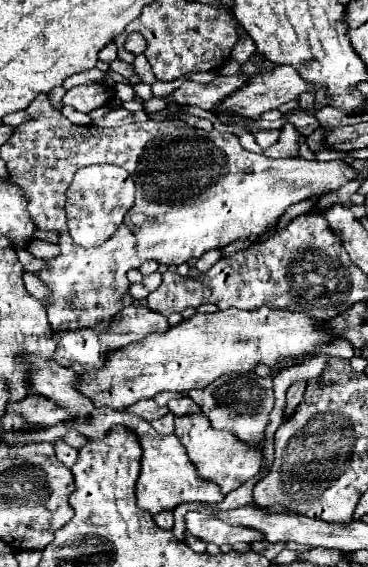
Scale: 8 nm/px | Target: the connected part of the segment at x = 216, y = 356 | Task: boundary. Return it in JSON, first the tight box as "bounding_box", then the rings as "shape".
{"bounding_box":[74,308,332,410],"shape":[[[256,308],[256,310],[218,310],[212,314],[192,314],[190,318],[182,320],[178,326],[172,326],[164,334],[150,334],[138,342],[126,344],[118,350],[112,350],[106,358],[106,364],[98,370],[88,370],[80,374],[74,382],[74,388],[82,392],[86,398],[94,402],[96,408],[108,406],[114,410],[124,410],[130,404],[146,398],[154,398],[158,392],[172,390],[178,394],[190,392],[194,388],[202,388],[214,382],[218,376],[228,372],[250,372],[258,364],[278,364],[278,360],[294,360],[294,358],[308,358],[316,354],[316,346],[332,338],[332,334],[324,332],[308,314],[286,312],[286,310],[272,310],[272,308]]]}

